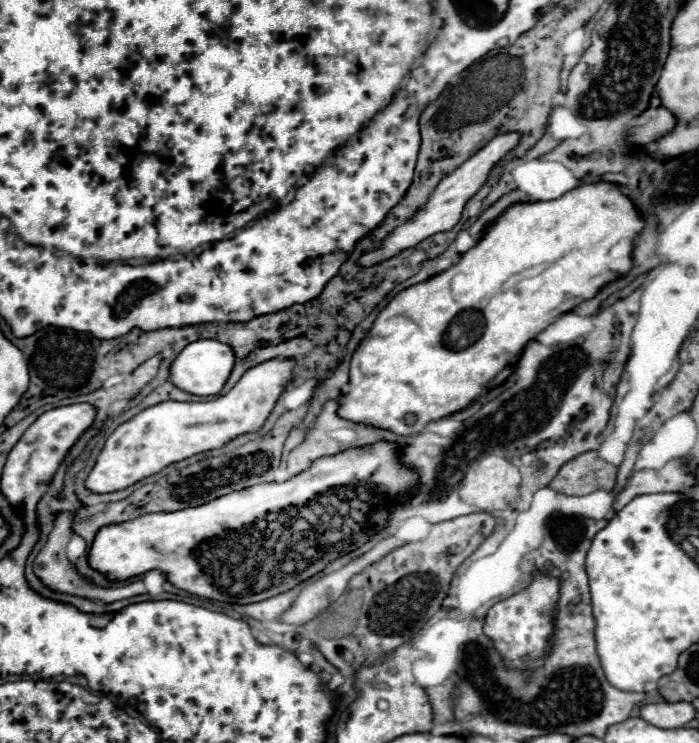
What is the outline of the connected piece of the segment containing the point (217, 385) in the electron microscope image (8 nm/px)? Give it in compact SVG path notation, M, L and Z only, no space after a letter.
M197 340L187 344L181 350L181 354L173 360L169 368L169 382L175 384L179 390L195 396L215 396L221 392L223 384L227 382L233 370L233 362L235 362L235 354L227 344L219 340Z

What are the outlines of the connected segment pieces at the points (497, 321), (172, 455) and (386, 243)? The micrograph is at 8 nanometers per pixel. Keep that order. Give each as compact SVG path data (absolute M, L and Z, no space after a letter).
M593 182L593 184L581 184L573 190L569 190L567 194L563 194L561 198L555 200L547 200L547 202L531 202L531 204L515 204L511 208L507 208L483 234L483 238L477 242L477 246L473 246L471 250L467 250L461 260L451 266L449 270L419 282L415 286L409 286L407 290L399 292L375 318L373 328L367 332L367 336L361 340L361 344L357 346L357 350L353 352L351 358L351 370L349 370L349 390L339 398L339 408L337 414L353 424L359 426L373 426L373 428L385 428L391 430L399 436L411 436L411 434L419 434L429 422L433 420L441 420L445 416L451 416L463 408L467 408L471 402L475 402L479 398L479 394L487 388L487 384L505 368L511 366L519 354L523 352L525 344L533 338L537 338L551 322L555 322L561 314L569 312L571 308L575 308L577 304L581 304L583 300L593 298L605 284L621 278L623 274L629 272L631 268L631 250L633 250L633 240L637 238L637 234L643 228L643 220L639 218L639 212L635 210L633 202L621 194L621 190L611 184L611 182Z
M267 360L265 364L249 368L225 396L201 402L167 400L141 410L131 420L119 424L105 440L93 470L85 478L87 490L95 494L123 490L151 474L157 474L171 462L221 448L235 436L259 430L289 382L293 368L293 360Z
M509 132L509 134L501 134L501 136L495 136L489 144L485 144L477 154L473 154L465 164L461 164L459 168L455 168L449 176L445 176L437 188L431 192L427 204L423 208L419 208L411 218L407 218L403 224L399 224L391 234L387 234L381 242L379 248L371 250L371 252L363 252L361 258L357 260L359 266L375 266L379 262L385 262L393 256L397 256L399 252L407 250L407 248L413 248L417 246L421 240L425 240L427 236L433 236L437 232L445 232L445 230L451 230L459 218L461 218L461 212L463 212L463 206L467 204L467 200L485 184L491 168L519 142L519 134L517 132Z

